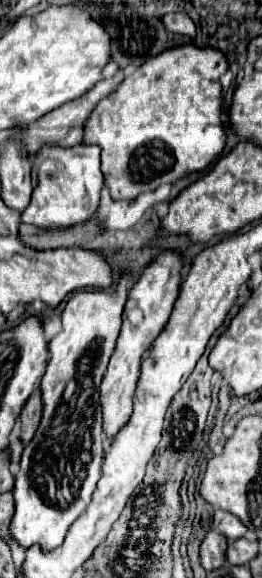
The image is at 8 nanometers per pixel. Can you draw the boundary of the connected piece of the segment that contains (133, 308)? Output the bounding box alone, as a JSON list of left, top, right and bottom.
[101,252,183,438]

